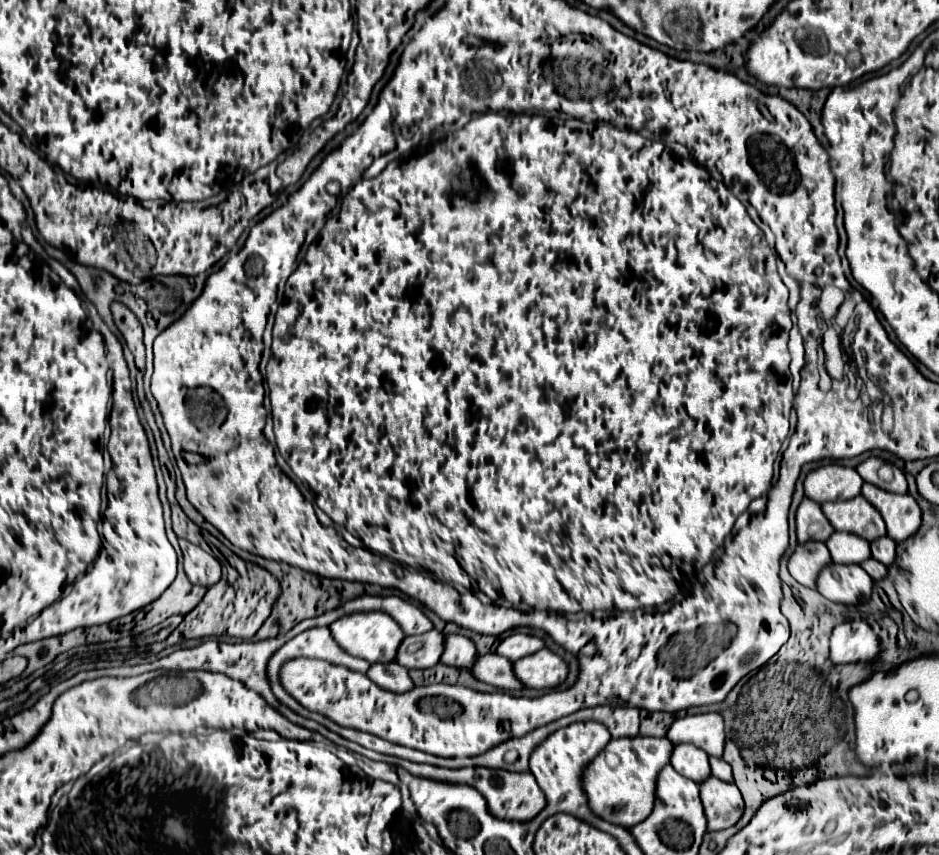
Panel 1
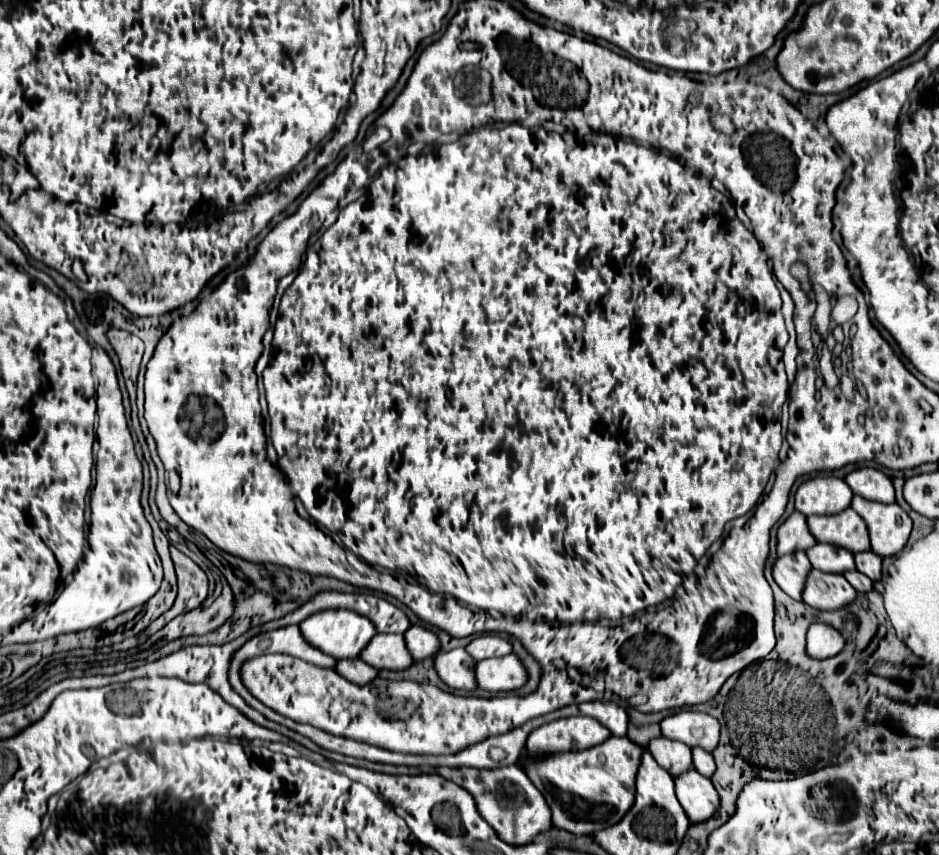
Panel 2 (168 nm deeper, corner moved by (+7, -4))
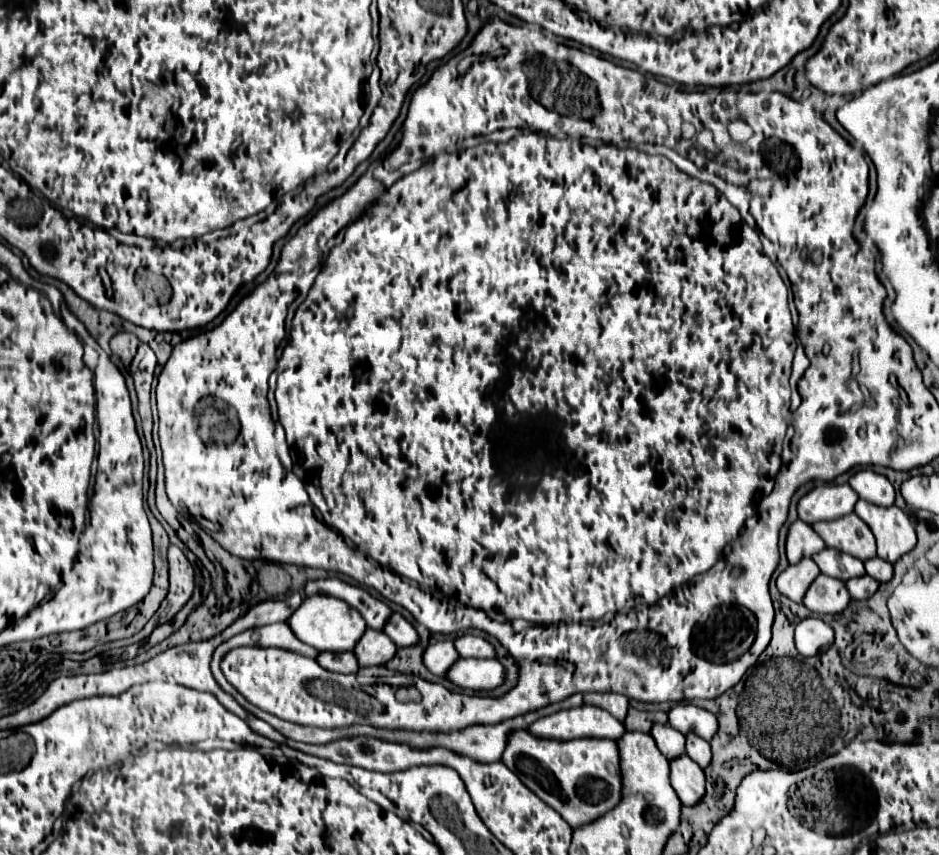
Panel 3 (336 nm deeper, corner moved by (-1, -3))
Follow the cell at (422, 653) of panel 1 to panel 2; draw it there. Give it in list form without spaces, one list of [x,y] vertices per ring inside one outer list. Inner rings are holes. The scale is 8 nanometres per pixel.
[[[375,634],[359,658],[377,670],[405,670],[413,664],[401,634]]]

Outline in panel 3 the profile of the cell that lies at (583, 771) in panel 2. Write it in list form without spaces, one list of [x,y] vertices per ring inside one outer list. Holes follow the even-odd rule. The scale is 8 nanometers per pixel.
[[[515,731],[511,733],[507,741],[507,751],[503,753],[503,763],[519,775],[521,781],[529,789],[535,791],[537,797],[541,797],[549,807],[553,807],[571,829],[577,829],[581,825],[593,823],[595,819],[603,817],[607,811],[615,809],[621,801],[621,757],[619,747],[611,739],[571,739],[571,741],[553,741],[553,739],[537,739],[529,731]]]

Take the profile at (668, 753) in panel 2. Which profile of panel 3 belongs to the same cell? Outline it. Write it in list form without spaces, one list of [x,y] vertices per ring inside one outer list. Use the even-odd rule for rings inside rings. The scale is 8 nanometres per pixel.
[[[655,725],[651,729],[651,735],[657,741],[659,751],[669,761],[685,755],[685,735],[681,735],[677,729],[671,729],[669,725]]]

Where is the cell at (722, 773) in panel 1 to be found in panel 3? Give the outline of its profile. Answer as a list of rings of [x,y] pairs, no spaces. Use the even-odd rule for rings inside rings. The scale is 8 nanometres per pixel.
[[[689,733],[687,735],[687,755],[697,765],[701,765],[705,769],[711,763],[711,745],[707,741],[703,741],[703,739],[699,739],[699,737],[695,737],[695,735]]]

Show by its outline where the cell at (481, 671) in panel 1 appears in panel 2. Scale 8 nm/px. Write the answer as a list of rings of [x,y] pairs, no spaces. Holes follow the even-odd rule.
[[[455,648],[449,652],[439,652],[433,658],[433,666],[439,678],[455,690],[475,690],[475,674],[473,674],[471,656],[463,648]]]

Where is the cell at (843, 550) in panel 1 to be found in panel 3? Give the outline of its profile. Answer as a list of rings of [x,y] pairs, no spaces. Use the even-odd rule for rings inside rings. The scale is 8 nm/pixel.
[[[825,547],[823,551],[819,551],[813,559],[817,561],[821,573],[841,579],[841,581],[847,581],[847,579],[853,579],[853,577],[859,577],[865,573],[863,561],[851,557],[849,553],[831,549],[831,547]]]

